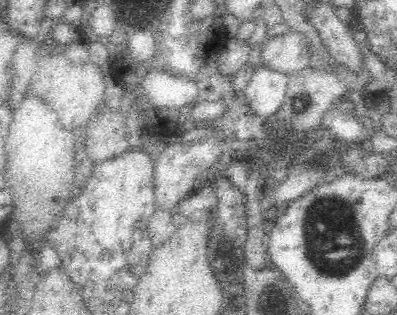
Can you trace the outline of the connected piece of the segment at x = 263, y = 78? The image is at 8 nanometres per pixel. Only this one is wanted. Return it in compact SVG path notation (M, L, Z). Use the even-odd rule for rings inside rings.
M259 65L244 89L246 101L256 114L271 116L281 109L290 75L291 73Z

